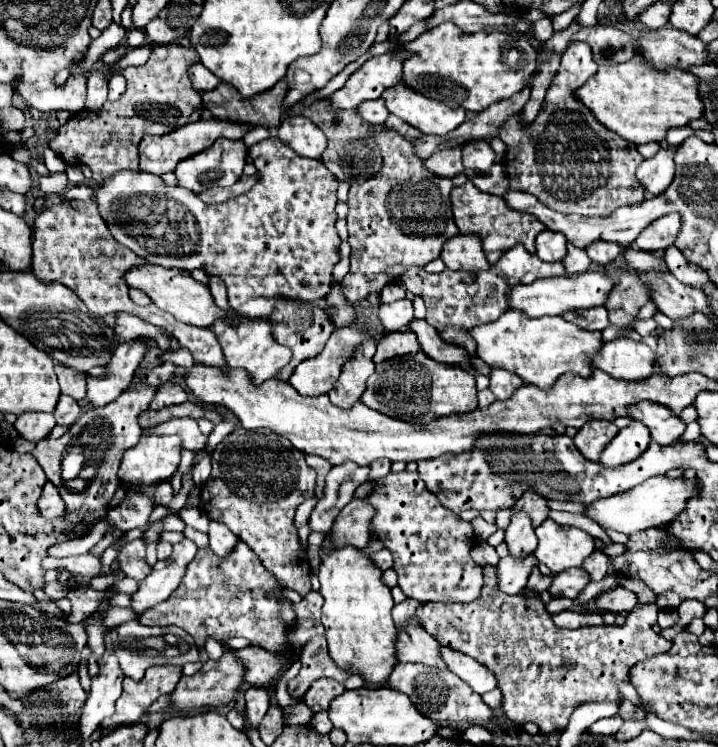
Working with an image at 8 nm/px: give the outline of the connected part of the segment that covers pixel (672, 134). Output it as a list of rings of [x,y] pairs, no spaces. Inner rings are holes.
[[[684,126],[684,128],[672,128],[672,130],[668,130],[666,140],[668,140],[668,144],[672,144],[674,148],[678,148],[678,146],[682,144],[682,140],[686,140],[686,138],[690,138],[690,136],[694,136],[694,130],[692,130],[690,126]]]

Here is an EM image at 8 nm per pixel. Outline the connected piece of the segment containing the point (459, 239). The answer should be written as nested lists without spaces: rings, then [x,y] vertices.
[[[452,236],[442,246],[440,256],[450,270],[488,270],[490,264],[484,258],[478,236]]]

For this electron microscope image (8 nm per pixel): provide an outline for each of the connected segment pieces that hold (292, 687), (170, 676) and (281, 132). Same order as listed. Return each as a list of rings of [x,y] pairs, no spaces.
[[[314,636],[314,640],[310,640],[310,644],[306,644],[306,648],[300,650],[300,662],[302,662],[300,674],[288,682],[288,692],[294,698],[302,698],[316,678],[326,676],[334,678],[336,682],[344,682],[350,676],[346,670],[340,670],[334,664],[334,660],[330,660],[324,636]]]
[[[152,666],[146,670],[142,682],[124,678],[124,692],[116,702],[116,712],[102,724],[102,728],[110,730],[120,724],[138,722],[152,702],[174,692],[180,678],[182,666]]]
[[[290,116],[278,128],[278,138],[298,156],[320,160],[326,150],[326,136],[304,116]]]

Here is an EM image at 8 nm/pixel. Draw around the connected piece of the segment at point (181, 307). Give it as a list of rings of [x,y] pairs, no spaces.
[[[146,264],[142,268],[132,268],[130,272],[126,272],[124,280],[128,282],[130,288],[140,288],[142,292],[146,292],[158,308],[170,312],[178,322],[198,326],[198,328],[210,328],[214,324],[214,320],[226,320],[228,318],[230,324],[236,324],[236,320],[238,320],[238,314],[232,314],[228,310],[218,308],[212,300],[208,286],[196,282],[184,270],[166,270],[162,266]]]

